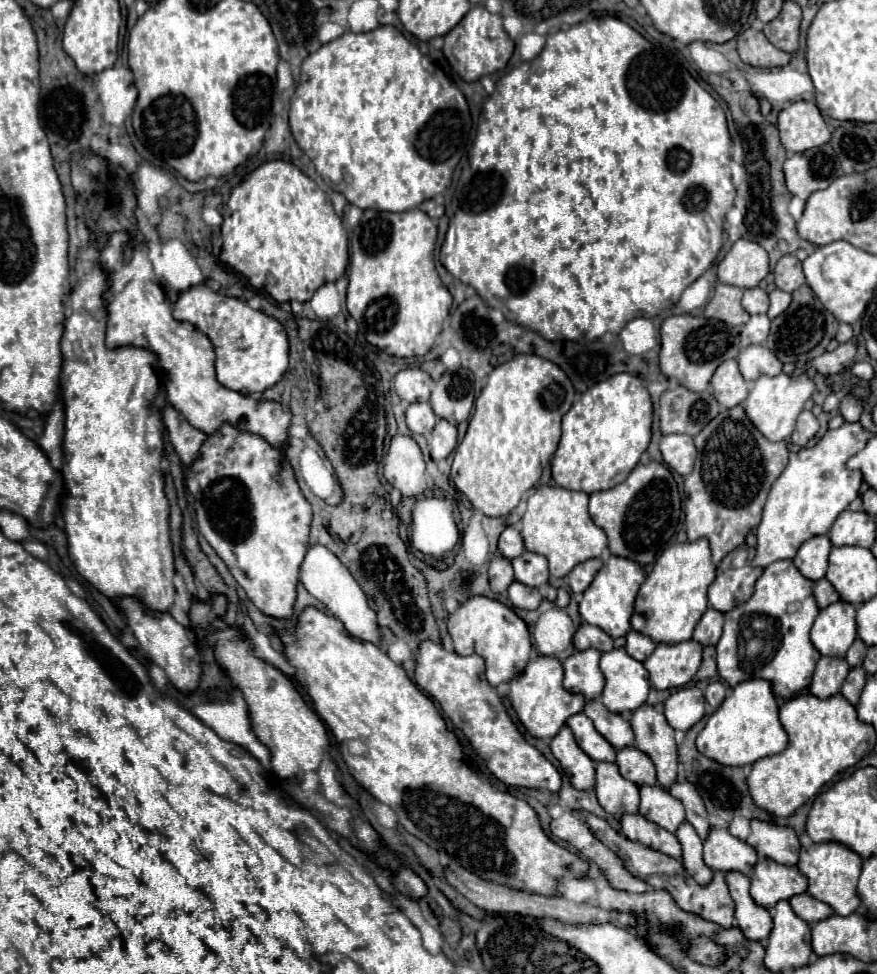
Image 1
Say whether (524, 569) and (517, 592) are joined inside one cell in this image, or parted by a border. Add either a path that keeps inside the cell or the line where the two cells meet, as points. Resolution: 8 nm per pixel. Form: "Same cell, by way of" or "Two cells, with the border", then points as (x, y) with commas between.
Two cells, with the border (515, 580), (520, 581), (520, 583), (524, 583), (524, 585), (529, 585), (530, 587), (541, 589)

